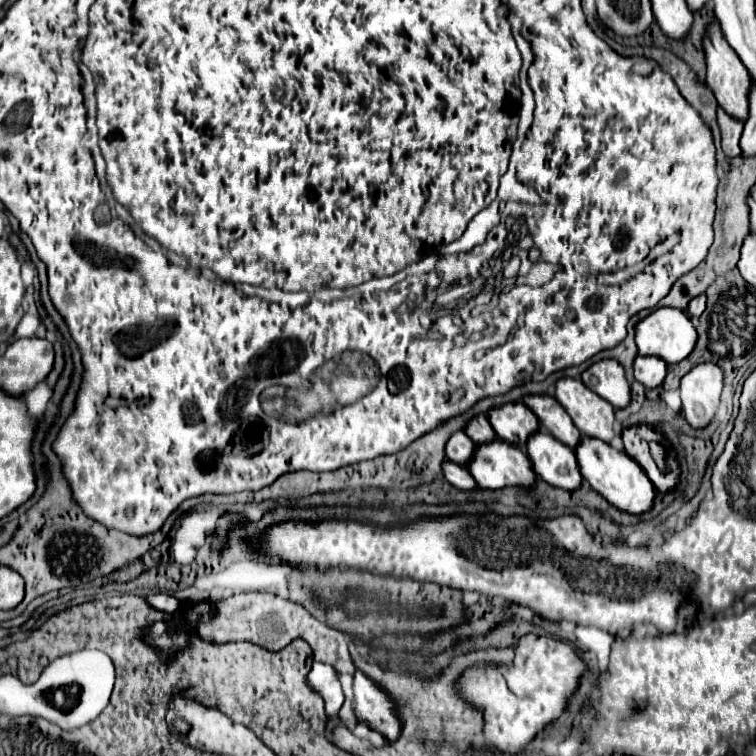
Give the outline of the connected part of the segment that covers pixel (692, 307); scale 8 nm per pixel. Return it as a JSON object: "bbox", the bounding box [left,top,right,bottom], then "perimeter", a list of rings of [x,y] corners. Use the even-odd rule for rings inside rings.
{"bbox":[687,295,705,319],"perimeter":[[[699,295],[699,297],[695,297],[693,301],[689,301],[687,313],[689,313],[693,319],[697,319],[703,311],[705,311],[705,295]]]}

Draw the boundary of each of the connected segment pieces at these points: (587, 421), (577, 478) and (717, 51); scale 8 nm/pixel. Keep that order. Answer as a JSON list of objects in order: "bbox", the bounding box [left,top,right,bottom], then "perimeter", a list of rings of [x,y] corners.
[{"bbox":[555,377,615,443],"perimeter":[[[561,377],[555,383],[555,397],[573,419],[581,435],[597,437],[609,443],[615,437],[613,429],[613,405],[603,397],[597,397],[581,379]]]},{"bbox":[527,431,583,491],"perimeter":[[[537,431],[527,441],[527,457],[537,477],[553,487],[573,491],[581,485],[583,477],[577,469],[577,459],[571,447],[557,441],[553,435]]]},{"bbox":[703,19,749,119],"perimeter":[[[717,19],[709,23],[709,27],[705,29],[703,35],[703,51],[705,51],[705,63],[707,63],[707,77],[705,83],[707,87],[713,91],[715,99],[719,101],[719,105],[733,117],[737,119],[747,119],[747,111],[749,111],[749,103],[747,103],[747,89],[749,89],[749,71],[747,67],[741,63],[739,55],[733,51],[733,47],[729,47],[729,43],[725,41]]]}]

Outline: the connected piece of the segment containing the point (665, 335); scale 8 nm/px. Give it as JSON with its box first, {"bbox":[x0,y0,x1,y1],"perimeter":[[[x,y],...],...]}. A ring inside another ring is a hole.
{"bbox":[635,307,697,363],"perimeter":[[[673,307],[655,309],[635,325],[635,343],[639,347],[639,355],[655,355],[665,363],[683,361],[693,351],[695,341],[697,341],[697,331],[689,315],[681,309],[673,309]]]}

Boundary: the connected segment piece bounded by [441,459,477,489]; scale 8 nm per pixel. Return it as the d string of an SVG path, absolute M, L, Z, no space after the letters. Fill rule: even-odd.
M445 459L445 461L441 463L441 471L443 471L445 479L447 479L453 487L457 487L457 489L475 489L475 487L477 487L475 481L469 477L467 469L461 467L461 465L455 465L455 463L449 461L449 459Z

